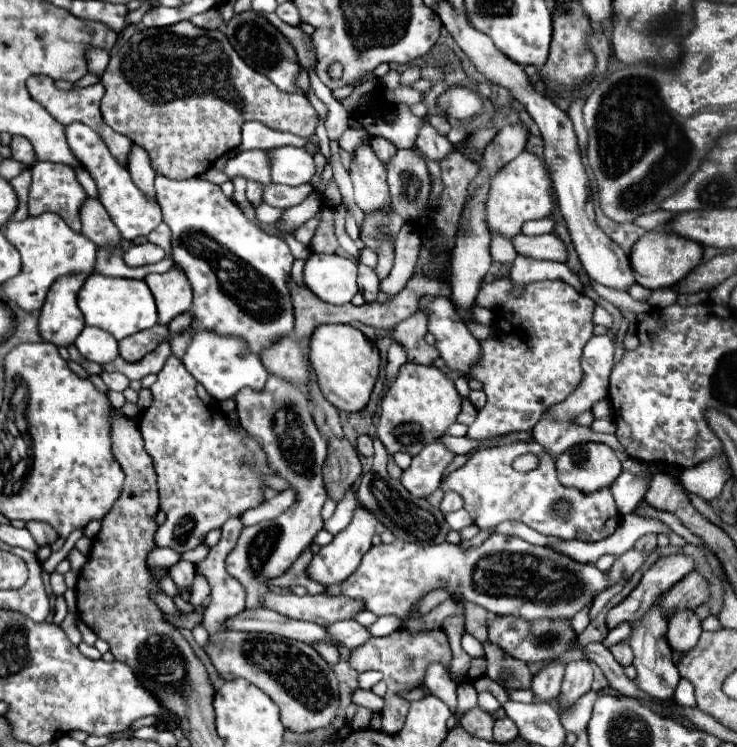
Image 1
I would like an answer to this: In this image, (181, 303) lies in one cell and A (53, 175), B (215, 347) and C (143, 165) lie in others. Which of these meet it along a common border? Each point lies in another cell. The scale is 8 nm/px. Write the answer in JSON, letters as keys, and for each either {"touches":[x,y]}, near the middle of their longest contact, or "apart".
{"A":"apart","B":"apart","C":"apart"}

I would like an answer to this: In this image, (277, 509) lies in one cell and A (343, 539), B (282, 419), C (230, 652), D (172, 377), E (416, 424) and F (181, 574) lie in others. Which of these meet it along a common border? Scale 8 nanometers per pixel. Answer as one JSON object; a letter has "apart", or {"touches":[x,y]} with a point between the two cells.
{"A":"apart","B":{"touches":[281,513]},"C":"apart","D":{"touches":[252,508]},"E":"apart","F":"apart"}

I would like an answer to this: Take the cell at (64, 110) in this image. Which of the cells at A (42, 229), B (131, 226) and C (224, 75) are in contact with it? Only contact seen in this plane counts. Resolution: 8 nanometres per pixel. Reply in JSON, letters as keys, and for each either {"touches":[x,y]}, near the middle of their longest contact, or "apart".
{"A":"apart","B":{"touches":[85,124]},"C":{"touches":[99,106]}}

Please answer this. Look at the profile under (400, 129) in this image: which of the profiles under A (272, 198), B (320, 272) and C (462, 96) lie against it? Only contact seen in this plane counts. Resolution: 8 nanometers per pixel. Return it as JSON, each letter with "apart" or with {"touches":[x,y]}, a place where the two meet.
{"A":"apart","B":"apart","C":"apart"}

